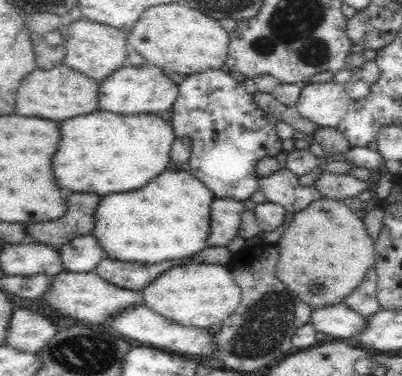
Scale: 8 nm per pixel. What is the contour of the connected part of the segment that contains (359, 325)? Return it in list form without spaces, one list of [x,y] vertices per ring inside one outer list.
[[[344,303],[312,309],[310,323],[315,331],[326,333],[329,337],[349,337],[349,341],[366,328],[365,317]]]

